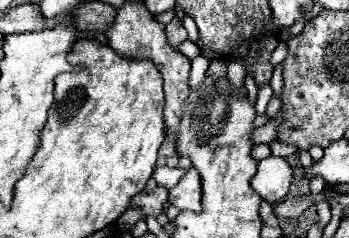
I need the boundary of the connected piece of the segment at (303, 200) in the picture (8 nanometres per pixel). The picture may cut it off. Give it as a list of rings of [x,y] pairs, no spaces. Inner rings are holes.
[[[320,191],[318,195],[302,195],[302,197],[292,197],[292,199],[286,199],[282,201],[276,209],[274,209],[274,215],[278,217],[288,217],[288,219],[298,219],[302,215],[304,209],[308,209],[310,205],[316,205],[318,201],[324,201],[326,199],[326,191]]]

